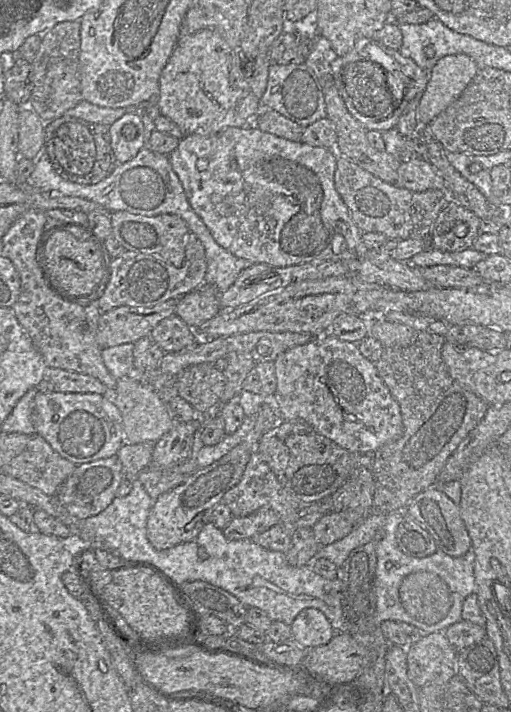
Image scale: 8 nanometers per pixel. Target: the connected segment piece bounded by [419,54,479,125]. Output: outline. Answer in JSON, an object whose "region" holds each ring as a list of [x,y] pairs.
{"region":[[[466,54],[441,58],[429,75],[429,81],[419,104],[421,125],[428,125],[455,101],[476,76],[477,63]]]}

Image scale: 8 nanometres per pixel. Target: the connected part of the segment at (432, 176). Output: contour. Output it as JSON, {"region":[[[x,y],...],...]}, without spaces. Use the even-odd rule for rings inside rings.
{"region":[[[414,157],[408,162],[401,162],[396,185],[414,192],[430,189],[446,190],[444,179],[430,161],[419,157]]]}

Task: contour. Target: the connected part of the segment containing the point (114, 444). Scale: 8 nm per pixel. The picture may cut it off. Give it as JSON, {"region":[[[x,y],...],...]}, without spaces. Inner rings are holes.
{"region":[[[38,393],[32,403],[31,422],[36,434],[62,458],[76,466],[115,456],[123,445],[123,420],[119,409],[110,400],[110,393]]]}

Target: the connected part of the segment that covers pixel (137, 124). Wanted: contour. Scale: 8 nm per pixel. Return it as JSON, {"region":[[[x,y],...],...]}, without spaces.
{"region":[[[127,112],[108,126],[111,148],[117,163],[131,160],[144,147],[143,123],[134,112]]]}

